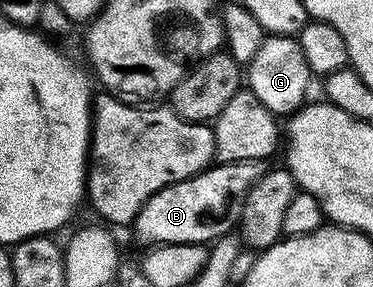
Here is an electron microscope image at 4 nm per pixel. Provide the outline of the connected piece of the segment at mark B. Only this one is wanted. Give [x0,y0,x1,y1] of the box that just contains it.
[133,162,265,246]

